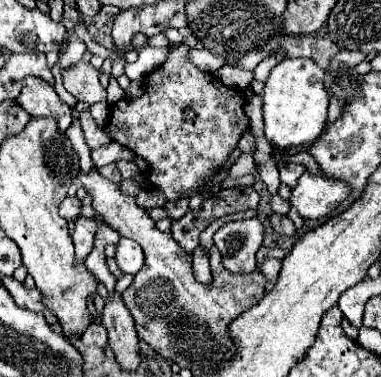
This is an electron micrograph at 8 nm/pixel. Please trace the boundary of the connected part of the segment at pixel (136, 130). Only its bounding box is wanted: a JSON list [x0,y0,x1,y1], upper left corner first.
[105,44,249,200]

